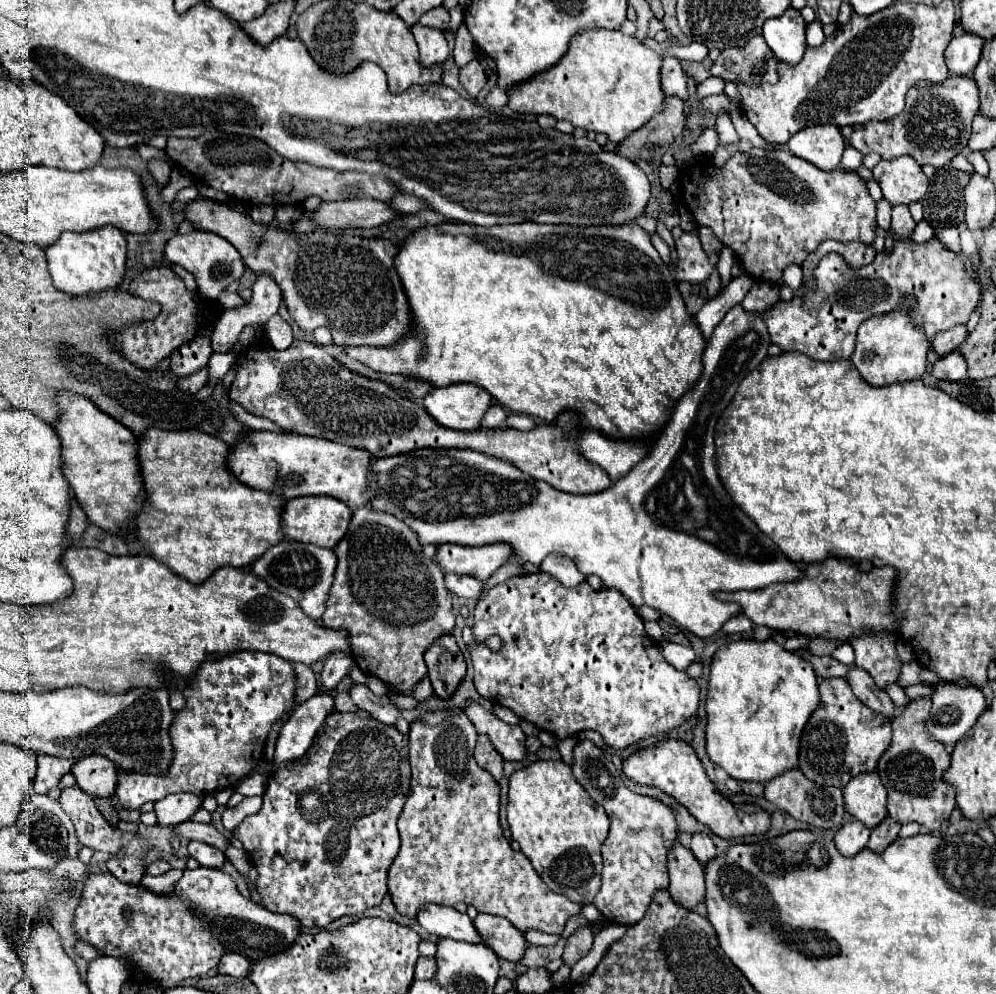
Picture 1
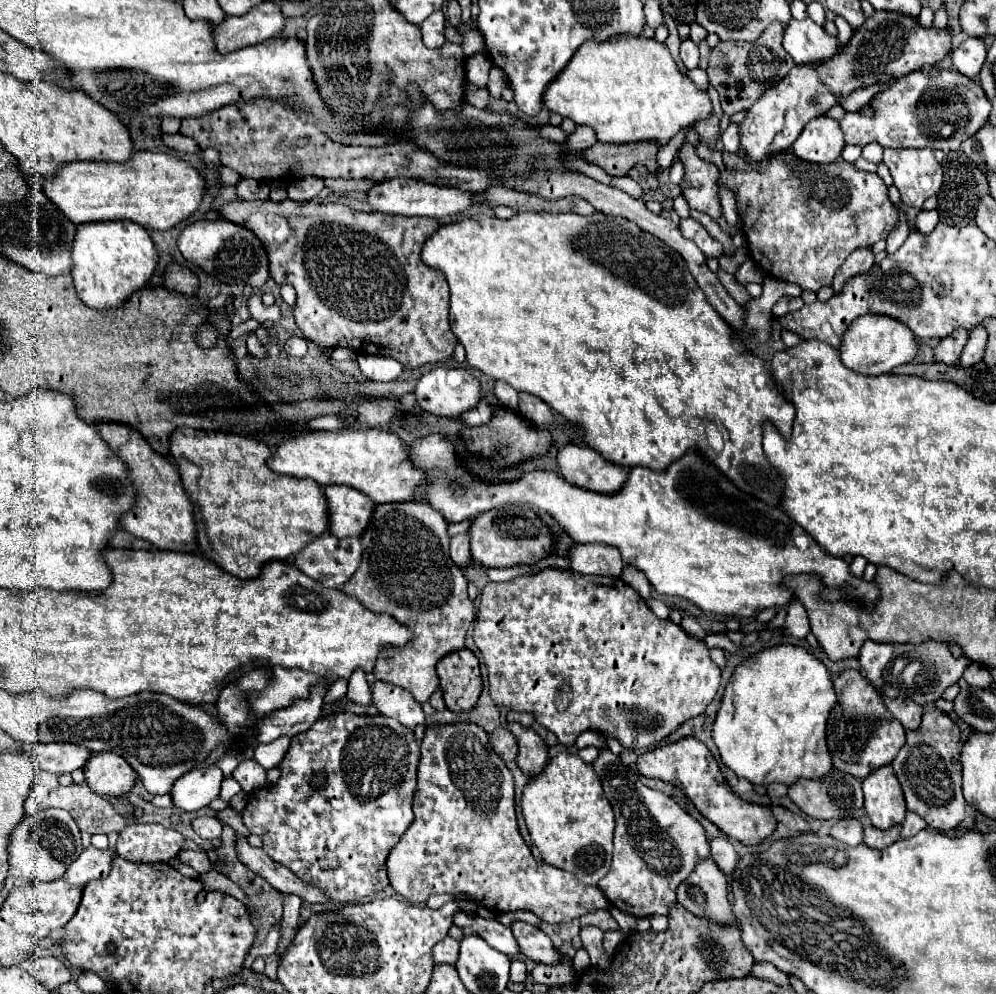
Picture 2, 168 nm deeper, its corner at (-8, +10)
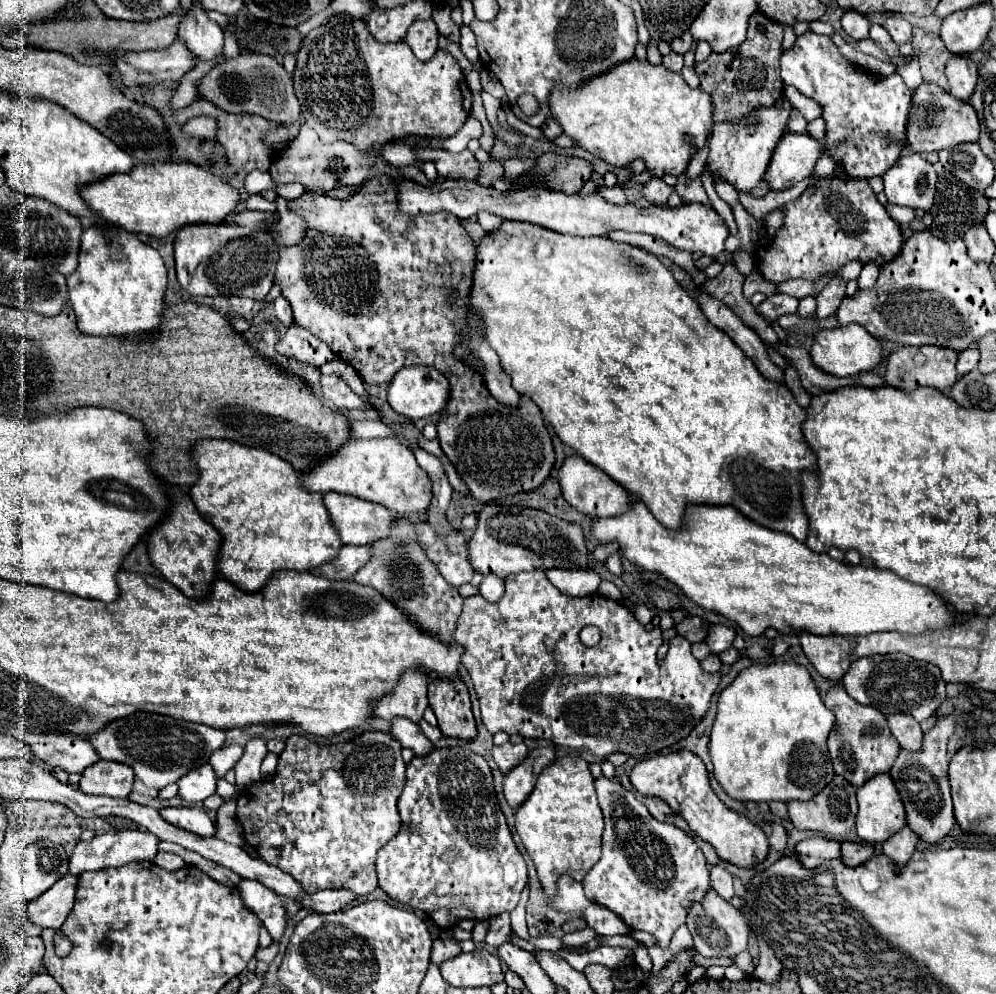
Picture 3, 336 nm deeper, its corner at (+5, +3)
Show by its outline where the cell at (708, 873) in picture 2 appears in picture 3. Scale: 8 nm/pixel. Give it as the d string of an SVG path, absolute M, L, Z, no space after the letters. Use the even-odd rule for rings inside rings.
M710 890L706 894L706 900L700 904L694 904L688 912L686 926L692 932L694 938L694 948L702 956L728 956L734 958L736 954L744 952L748 948L748 938L750 938L750 926L746 924L746 918L738 908L734 908L730 902L720 898L716 890Z

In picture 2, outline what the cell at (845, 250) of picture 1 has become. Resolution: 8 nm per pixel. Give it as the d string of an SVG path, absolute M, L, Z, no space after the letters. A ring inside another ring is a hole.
M871 247L869 249L855 249L855 253L851 253L843 265L839 267L839 273L835 273L833 277L833 291L839 293L839 289L843 287L843 283L853 277L853 275L859 275L859 273L867 273L875 263L875 253L871 253Z

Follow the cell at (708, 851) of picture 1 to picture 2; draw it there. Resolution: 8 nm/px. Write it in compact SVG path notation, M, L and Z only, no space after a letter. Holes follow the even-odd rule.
M713 837L709 841L709 847L711 847L711 857L719 865L719 869L725 875L731 875L733 869L735 869L735 863L739 859L735 849L733 849L733 845L725 837Z

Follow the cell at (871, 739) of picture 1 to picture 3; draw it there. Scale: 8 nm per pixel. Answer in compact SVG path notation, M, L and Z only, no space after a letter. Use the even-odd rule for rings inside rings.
M840 686L830 688L828 696L824 698L824 704L836 714L836 726L828 738L828 750L830 750L836 774L844 776L854 786L862 786L872 776L890 772L894 760L898 758L900 744L898 740L894 740L888 728L886 716L878 712L876 708L858 704Z

